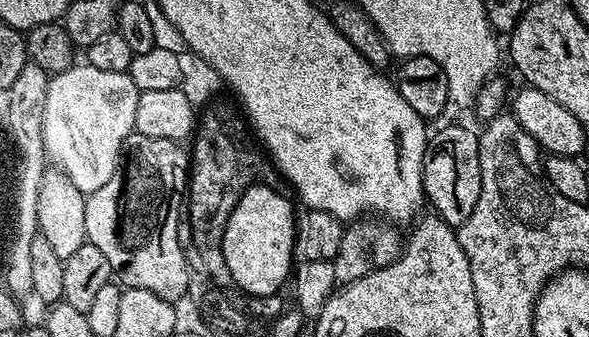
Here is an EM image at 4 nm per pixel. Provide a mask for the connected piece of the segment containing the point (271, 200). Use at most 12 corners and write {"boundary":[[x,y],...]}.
{"boundary":[[252,184],[225,226],[225,266],[249,296],[293,272],[297,212]]}

